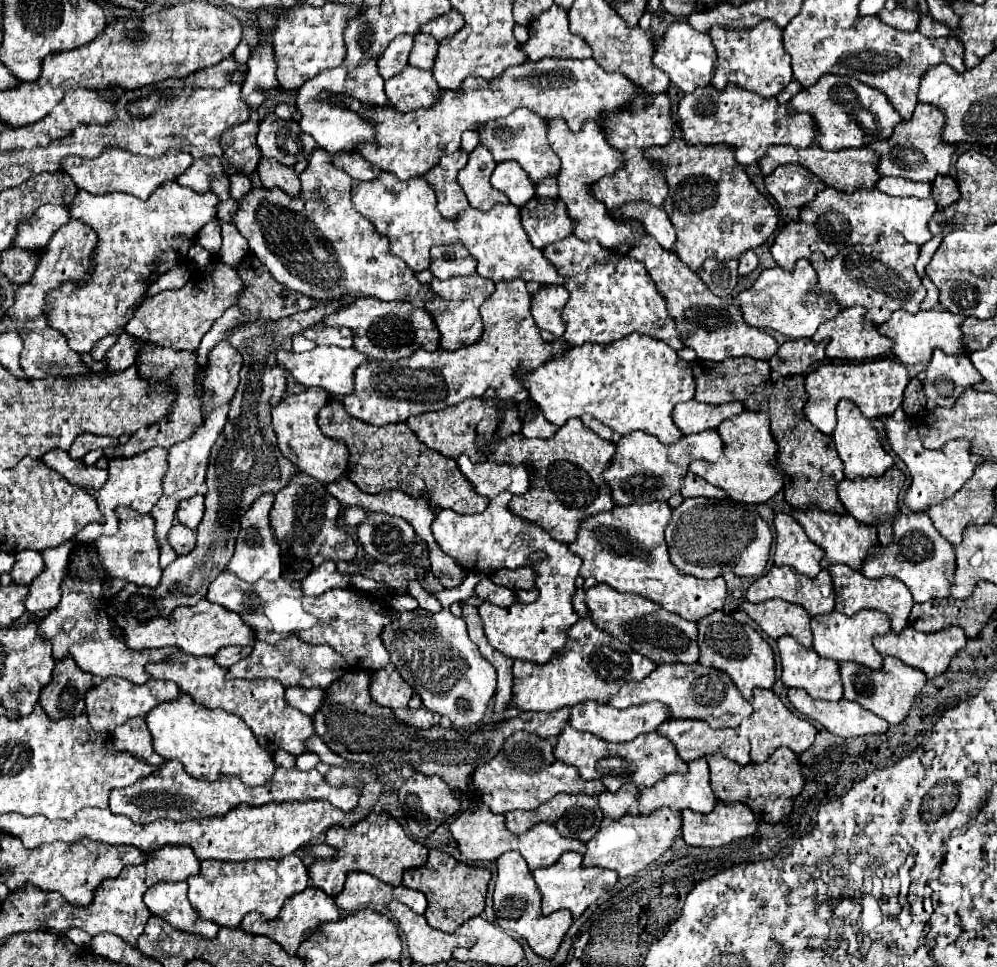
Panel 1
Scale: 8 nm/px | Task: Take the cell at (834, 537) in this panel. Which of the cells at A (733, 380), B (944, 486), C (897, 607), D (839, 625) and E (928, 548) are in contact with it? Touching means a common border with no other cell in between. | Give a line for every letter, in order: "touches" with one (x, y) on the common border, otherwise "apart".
A: touches (820, 510)
B: apart
C: touches (843, 564)
D: apart
E: touches (869, 557)

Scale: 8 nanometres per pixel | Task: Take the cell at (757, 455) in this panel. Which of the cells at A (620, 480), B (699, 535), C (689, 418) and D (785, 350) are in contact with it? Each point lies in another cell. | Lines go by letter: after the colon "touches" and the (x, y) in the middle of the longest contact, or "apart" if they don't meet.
A: touches (709, 461)
B: touches (735, 501)
C: touches (729, 418)
D: apart

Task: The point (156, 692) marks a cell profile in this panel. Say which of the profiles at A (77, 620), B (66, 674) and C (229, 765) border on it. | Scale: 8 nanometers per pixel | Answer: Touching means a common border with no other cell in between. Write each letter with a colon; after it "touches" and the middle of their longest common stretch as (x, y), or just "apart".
A: touches (124, 678)
B: touches (87, 693)
C: touches (163, 702)

